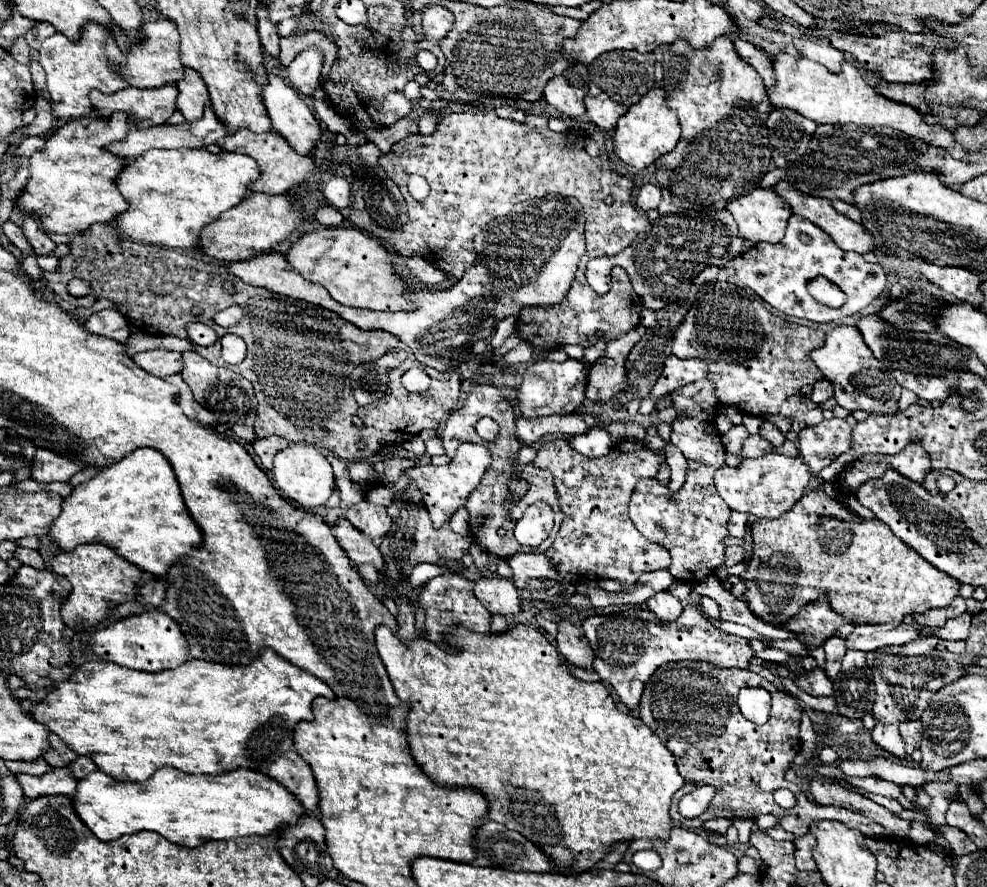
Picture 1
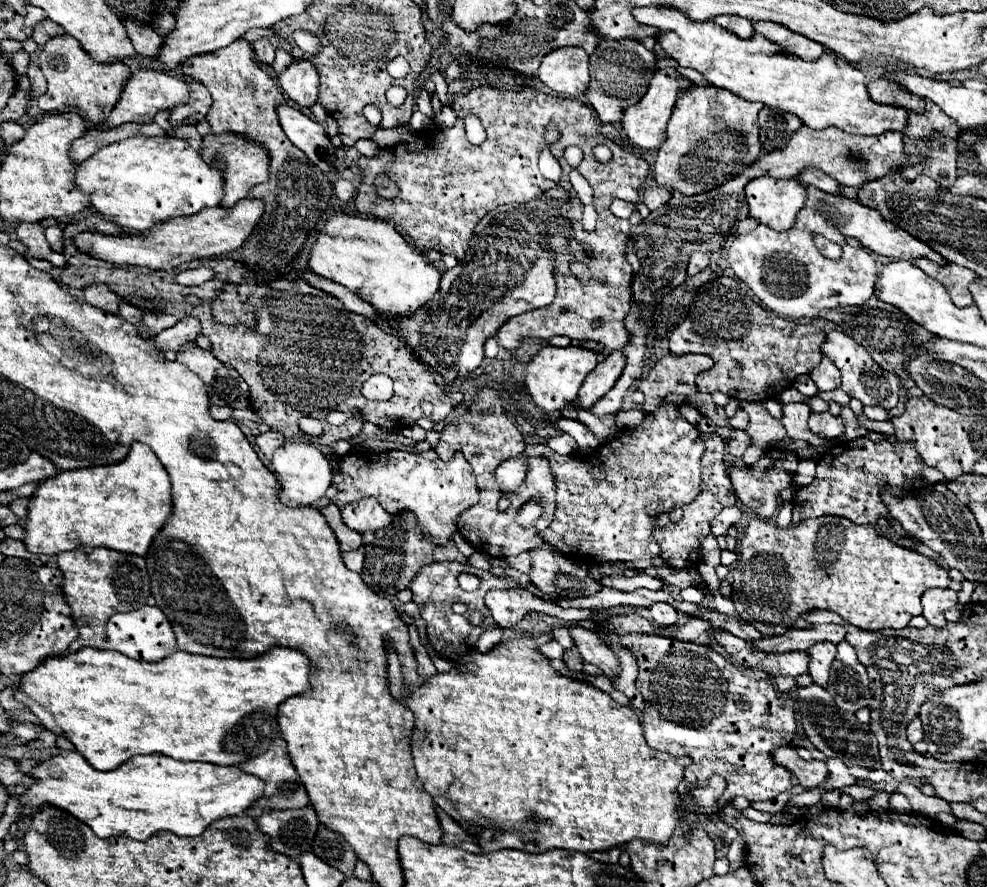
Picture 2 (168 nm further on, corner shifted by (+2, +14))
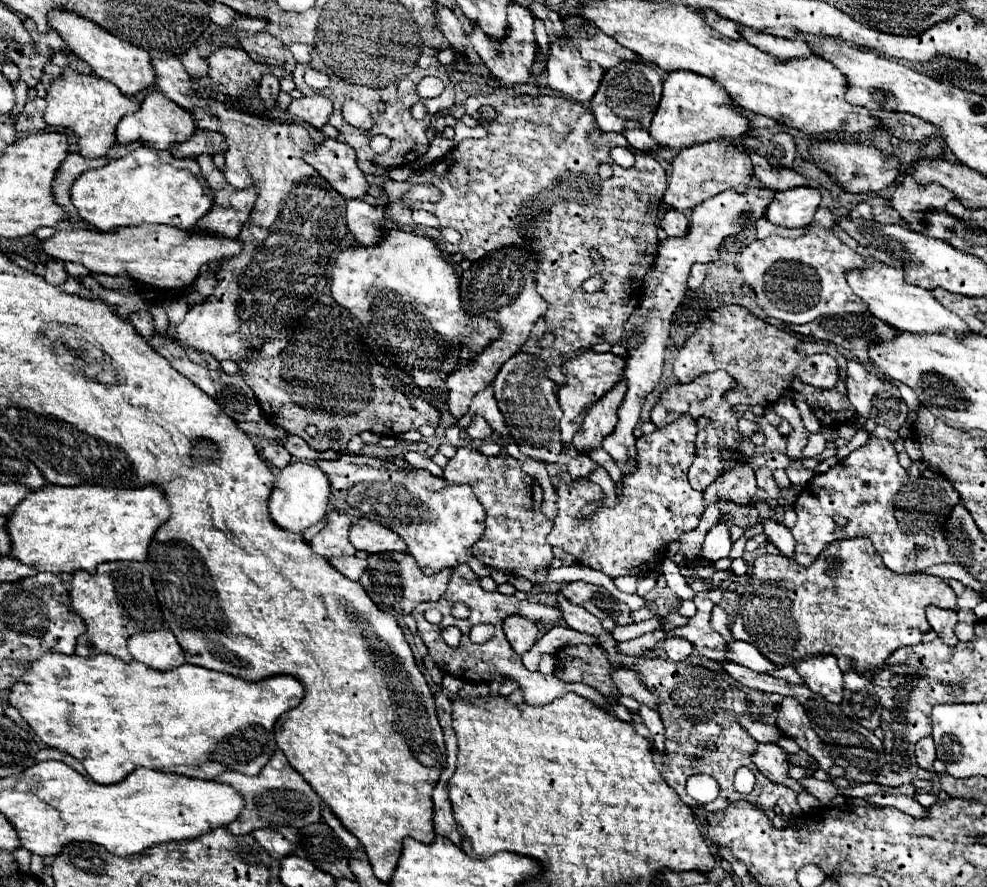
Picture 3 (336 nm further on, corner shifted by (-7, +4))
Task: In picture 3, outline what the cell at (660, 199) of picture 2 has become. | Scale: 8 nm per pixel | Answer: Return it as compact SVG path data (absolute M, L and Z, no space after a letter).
M666 210L658 222L668 236L684 236L688 232L688 216L680 210Z

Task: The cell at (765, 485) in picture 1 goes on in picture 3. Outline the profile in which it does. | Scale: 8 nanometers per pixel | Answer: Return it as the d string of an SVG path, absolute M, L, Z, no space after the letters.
M760 518L760 524L762 524L762 528L764 528L764 534L770 538L770 542L776 544L776 548L780 550L780 554L792 558L796 542L794 542L790 530L788 530L786 526L778 524L776 520L762 520L762 518Z

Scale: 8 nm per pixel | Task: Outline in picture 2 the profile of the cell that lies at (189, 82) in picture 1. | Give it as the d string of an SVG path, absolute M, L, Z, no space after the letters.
M189 84L191 88L191 100L187 104L183 104L183 108L175 108L169 114L169 122L171 126L181 126L181 124L199 124L201 120L205 120L209 108L211 108L211 96L209 92L205 92L205 88L201 88L199 84Z

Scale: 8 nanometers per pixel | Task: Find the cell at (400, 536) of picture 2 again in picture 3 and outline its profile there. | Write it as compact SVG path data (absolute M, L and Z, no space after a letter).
M390 552L390 554L370 554L368 568L360 578L360 584L368 592L368 596L376 602L378 608L394 612L394 614L410 614L420 602L438 600L450 582L452 570L440 570L440 574L426 576L420 566L414 562L410 552Z

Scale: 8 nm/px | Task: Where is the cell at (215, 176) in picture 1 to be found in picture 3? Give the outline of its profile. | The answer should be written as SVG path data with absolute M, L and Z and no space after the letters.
M140 146L124 158L110 160L102 168L84 172L74 182L70 194L78 214L102 232L142 224L168 224L190 230L214 206L210 186L196 168L188 166L188 160L174 158L168 150L150 150L148 146Z

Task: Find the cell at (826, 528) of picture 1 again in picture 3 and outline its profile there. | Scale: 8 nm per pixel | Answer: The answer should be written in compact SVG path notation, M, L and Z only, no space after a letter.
M846 538L830 542L810 566L798 566L798 562L790 558L782 558L782 554L758 556L752 564L748 584L740 594L740 608L732 624L732 634L736 640L756 646L776 664L810 658L814 654L834 654L840 670L846 670L854 662L858 672L868 672L880 668L896 648L922 640L930 630L926 606L936 604L940 608L954 609L956 603L957 596L946 580L924 572L906 576L894 574L884 566L868 538Z

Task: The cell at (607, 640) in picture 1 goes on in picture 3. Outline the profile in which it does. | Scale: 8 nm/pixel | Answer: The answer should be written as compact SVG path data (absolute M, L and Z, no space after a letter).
M640 704L640 716L642 716L644 724L650 728L654 744L656 744L658 752L662 754L664 752L664 726L662 726L662 720L660 720L658 712L650 710L646 704Z

